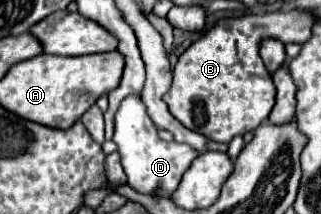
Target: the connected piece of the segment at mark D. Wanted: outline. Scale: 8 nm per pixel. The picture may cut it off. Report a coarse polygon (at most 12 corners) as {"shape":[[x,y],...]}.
{"shape":[[128,95],[114,143],[138,193],[172,195],[198,155],[166,143]]}

